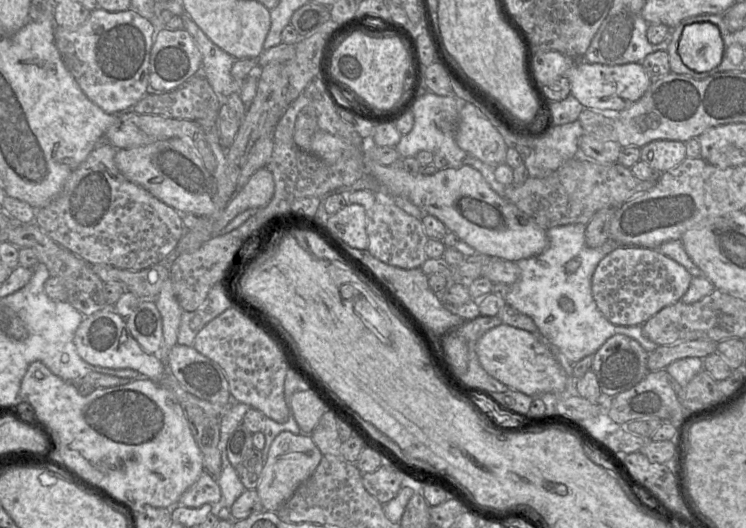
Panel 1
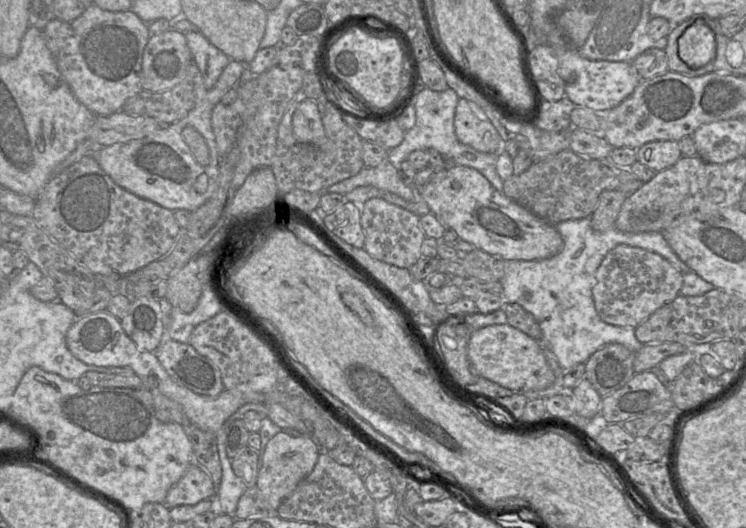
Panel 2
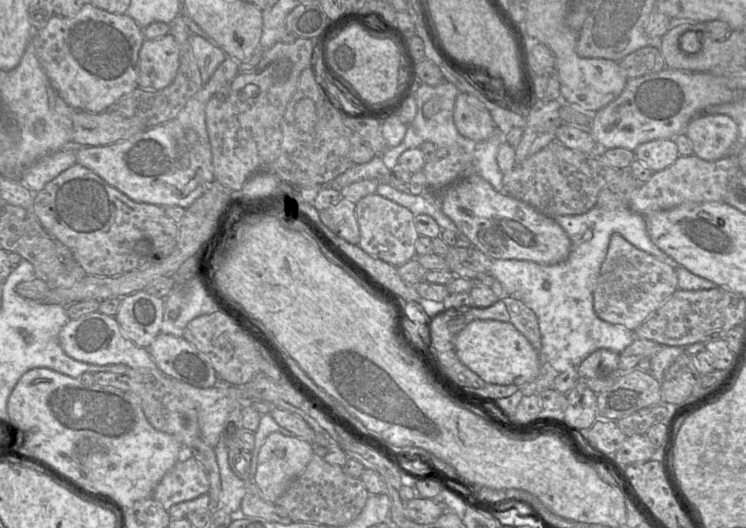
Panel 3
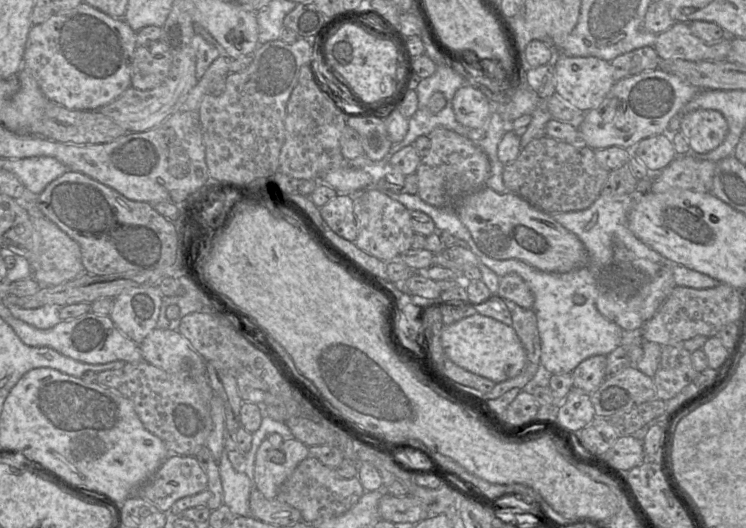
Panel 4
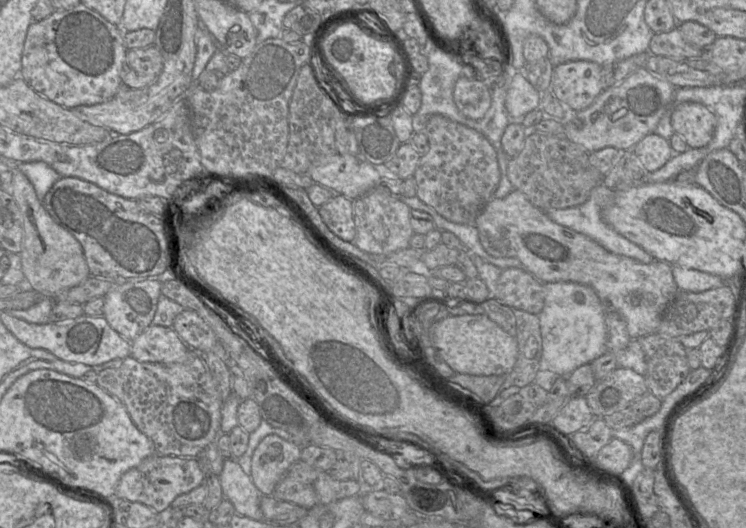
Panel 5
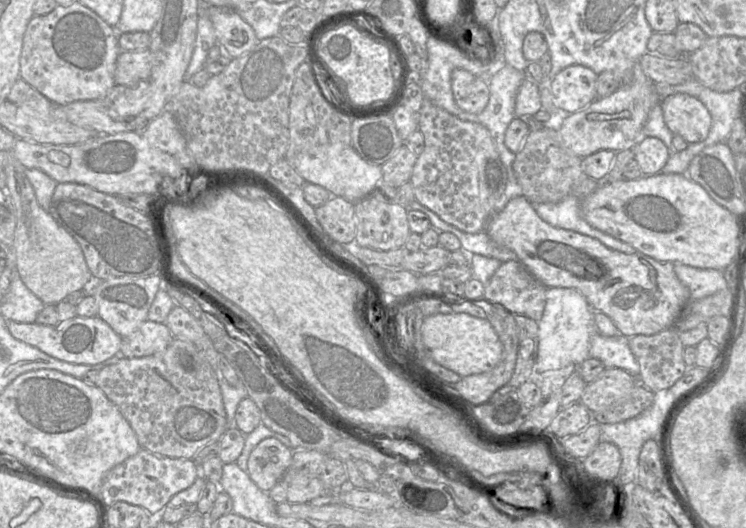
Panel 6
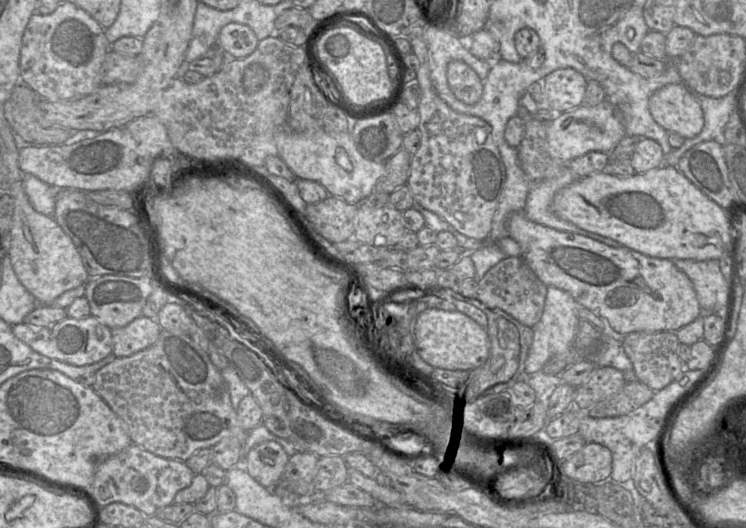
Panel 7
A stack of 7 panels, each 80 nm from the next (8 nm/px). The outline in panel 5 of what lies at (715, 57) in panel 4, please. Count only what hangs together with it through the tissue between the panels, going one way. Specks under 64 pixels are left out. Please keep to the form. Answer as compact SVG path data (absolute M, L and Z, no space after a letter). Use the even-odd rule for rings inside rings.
M676 26L669 32L655 33L650 41L649 52L656 56L685 59L700 57L703 48L687 43Z

